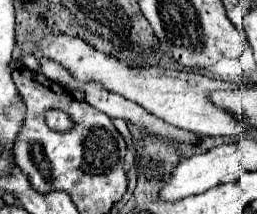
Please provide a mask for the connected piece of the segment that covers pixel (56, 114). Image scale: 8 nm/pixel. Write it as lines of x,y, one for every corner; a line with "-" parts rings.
49,111
45,117
47,117
49,127
51,127
51,129
57,129
57,131
71,129
71,125
73,125
73,121
71,121
65,113
61,113
61,111

